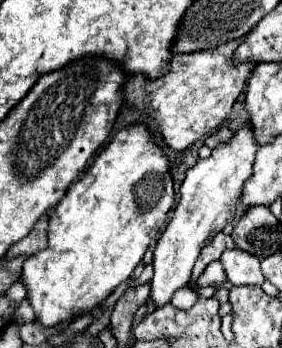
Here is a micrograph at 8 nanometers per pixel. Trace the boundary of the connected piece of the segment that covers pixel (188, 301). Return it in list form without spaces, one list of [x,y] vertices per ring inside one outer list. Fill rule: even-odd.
[[[184,286],[182,290],[176,290],[174,292],[170,304],[176,306],[176,308],[182,308],[182,310],[188,310],[188,308],[192,308],[196,304],[196,300],[198,300],[198,294],[194,292],[194,288]]]

